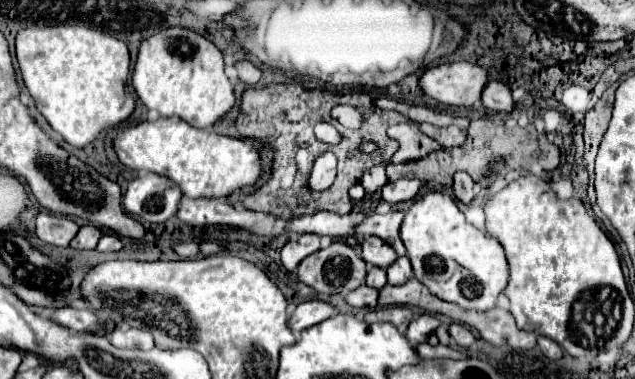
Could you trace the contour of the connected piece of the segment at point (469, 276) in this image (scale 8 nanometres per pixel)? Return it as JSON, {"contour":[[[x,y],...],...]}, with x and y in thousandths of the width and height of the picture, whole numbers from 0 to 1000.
{"contour":[[[674,509],[658,525],[633,583],[630,625],[649,689],[652,731],[696,794],[718,799],[728,815],[772,821],[803,741],[794,652],[784,631],[737,588],[709,515]]]}

